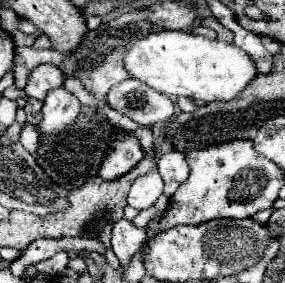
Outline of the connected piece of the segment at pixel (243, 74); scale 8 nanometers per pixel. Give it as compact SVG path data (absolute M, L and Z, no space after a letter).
M152 31L148 37L138 39L126 53L124 63L130 77L148 83L164 95L202 99L206 103L234 99L258 75L252 57L244 49L234 43L208 39L188 31Z

